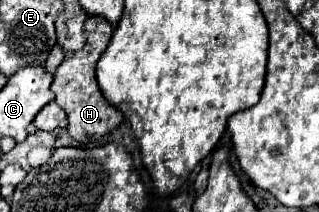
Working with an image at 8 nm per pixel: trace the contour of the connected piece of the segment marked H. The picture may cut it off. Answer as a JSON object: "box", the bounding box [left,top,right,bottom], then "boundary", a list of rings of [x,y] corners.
{"box":[52,17,122,141],"boundary":[[[88,17],[86,21],[86,45],[84,49],[76,53],[68,53],[62,65],[54,73],[54,83],[52,91],[56,93],[56,103],[66,109],[68,113],[68,133],[76,141],[86,141],[86,139],[100,139],[106,133],[112,133],[120,123],[122,123],[122,113],[114,105],[110,105],[96,81],[96,61],[108,47],[108,41],[112,37],[114,25],[106,21],[104,17]]]}

